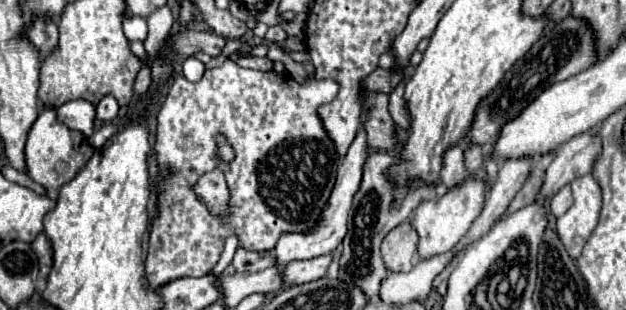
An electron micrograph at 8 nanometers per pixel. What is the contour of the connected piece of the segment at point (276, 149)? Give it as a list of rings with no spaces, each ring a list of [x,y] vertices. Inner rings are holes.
[[[226,61],[222,67],[216,67],[216,69],[206,69],[204,77],[198,81],[198,83],[190,83],[186,77],[176,77],[168,95],[166,95],[166,101],[162,103],[160,111],[158,111],[158,133],[156,133],[156,143],[154,143],[154,151],[156,151],[156,159],[158,159],[158,165],[160,167],[170,167],[172,169],[172,177],[162,181],[160,183],[160,197],[158,197],[158,211],[160,211],[160,217],[154,219],[154,223],[150,225],[150,237],[148,237],[148,255],[146,255],[146,279],[150,283],[150,289],[158,289],[162,287],[164,283],[172,281],[172,279],[178,279],[178,277],[198,277],[198,275],[206,275],[212,271],[212,267],[218,263],[220,259],[220,253],[224,249],[224,239],[228,235],[238,235],[240,239],[240,245],[244,249],[250,249],[250,251],[270,251],[278,237],[284,233],[284,231],[306,231],[310,229],[316,219],[320,217],[320,211],[322,207],[326,205],[326,199],[334,187],[334,175],[336,175],[336,169],[338,169],[338,163],[340,163],[340,157],[336,155],[334,151],[334,143],[330,143],[324,127],[322,127],[322,121],[316,113],[316,109],[322,105],[322,103],[328,103],[330,99],[334,99],[334,95],[338,93],[338,83],[336,81],[316,81],[316,79],[310,79],[306,85],[282,85],[282,95],[280,99],[274,97],[274,103],[272,103],[272,73],[264,73],[264,71],[258,71],[253,69],[247,69],[238,67],[234,61]],[[216,135],[222,135],[226,139],[226,143],[234,149],[234,159],[232,161],[220,161],[218,159],[218,145],[216,145]],[[218,167],[224,177],[226,177],[226,183],[228,183],[228,189],[230,189],[230,205],[232,205],[232,215],[226,217],[226,219],[218,219],[214,215],[210,215],[210,211],[206,211],[206,207],[202,205],[202,201],[194,195],[194,191],[190,189],[196,179],[204,173],[204,171],[210,171]]]

